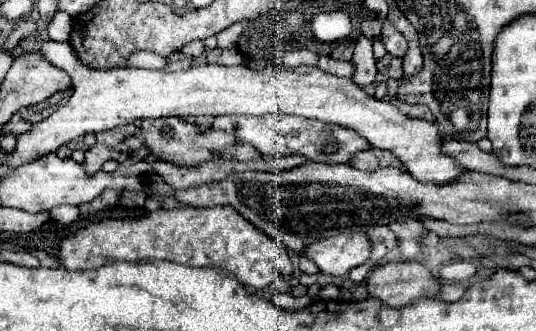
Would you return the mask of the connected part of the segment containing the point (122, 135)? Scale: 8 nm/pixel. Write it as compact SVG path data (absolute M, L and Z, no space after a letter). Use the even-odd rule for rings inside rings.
M128 124L108 132L96 134L96 144L84 152L84 170L88 176L94 176L96 170L102 170L106 160L114 160L120 166L128 166L136 160L148 156L144 136L138 126Z

